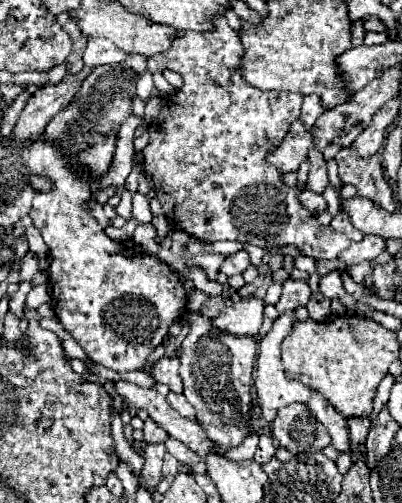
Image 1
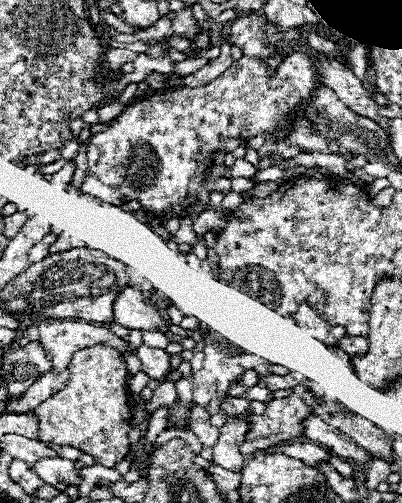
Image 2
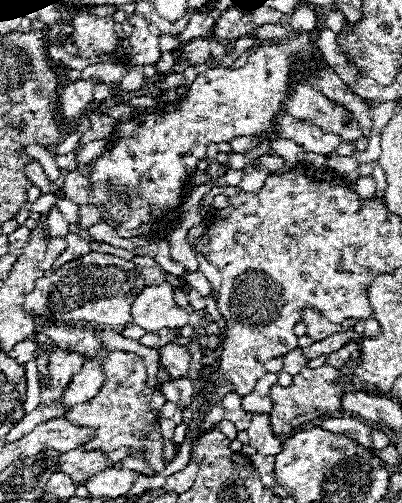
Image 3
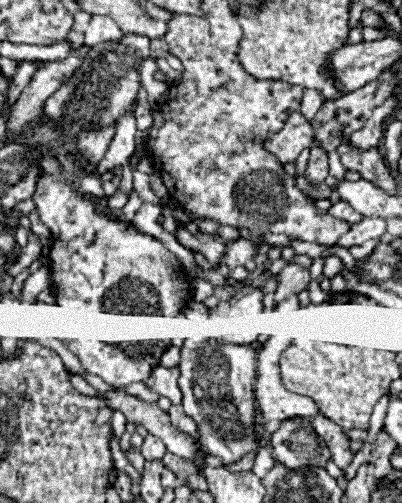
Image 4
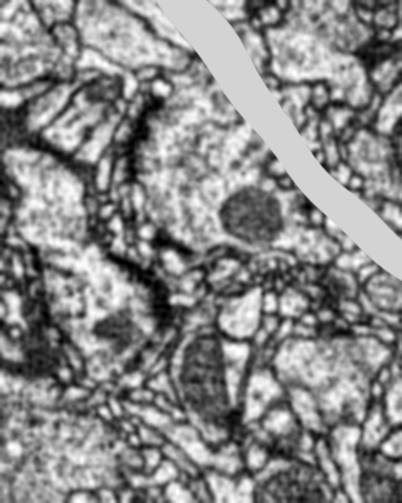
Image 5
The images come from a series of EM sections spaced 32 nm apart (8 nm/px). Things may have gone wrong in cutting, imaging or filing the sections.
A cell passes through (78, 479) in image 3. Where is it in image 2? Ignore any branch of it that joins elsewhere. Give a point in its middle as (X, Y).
(30, 452)

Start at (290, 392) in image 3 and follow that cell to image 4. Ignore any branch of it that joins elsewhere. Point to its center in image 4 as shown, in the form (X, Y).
(369, 162)

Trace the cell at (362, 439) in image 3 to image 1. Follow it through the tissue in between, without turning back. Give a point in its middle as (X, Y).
(394, 152)

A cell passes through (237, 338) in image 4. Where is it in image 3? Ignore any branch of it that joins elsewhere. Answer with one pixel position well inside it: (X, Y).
(155, 311)

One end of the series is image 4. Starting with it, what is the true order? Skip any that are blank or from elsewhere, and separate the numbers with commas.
4, 1, 2, 5, 3

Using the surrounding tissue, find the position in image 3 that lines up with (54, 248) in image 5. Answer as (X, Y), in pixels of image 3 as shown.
(189, 115)

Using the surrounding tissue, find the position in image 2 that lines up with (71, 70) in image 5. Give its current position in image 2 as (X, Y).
(393, 116)

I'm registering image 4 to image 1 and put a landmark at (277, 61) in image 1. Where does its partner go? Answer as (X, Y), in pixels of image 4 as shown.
(278, 54)

